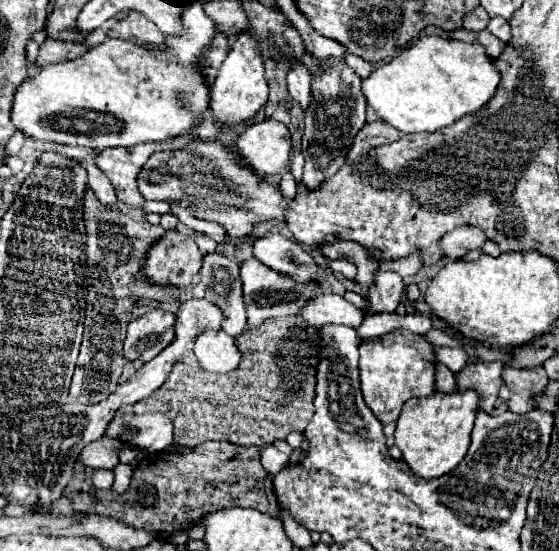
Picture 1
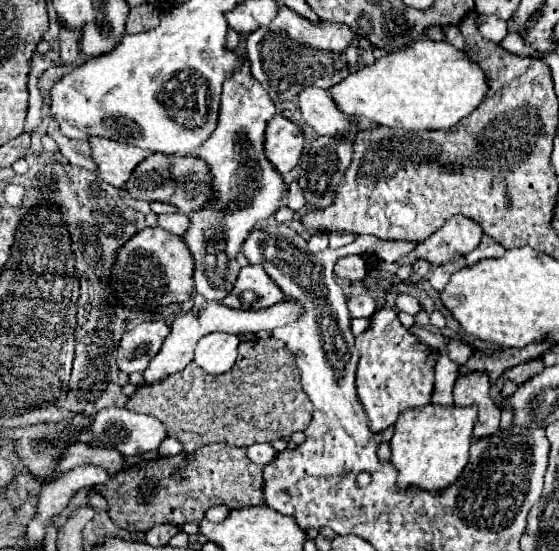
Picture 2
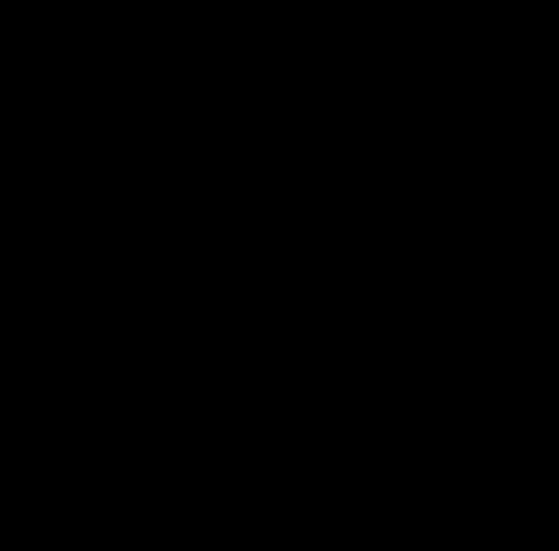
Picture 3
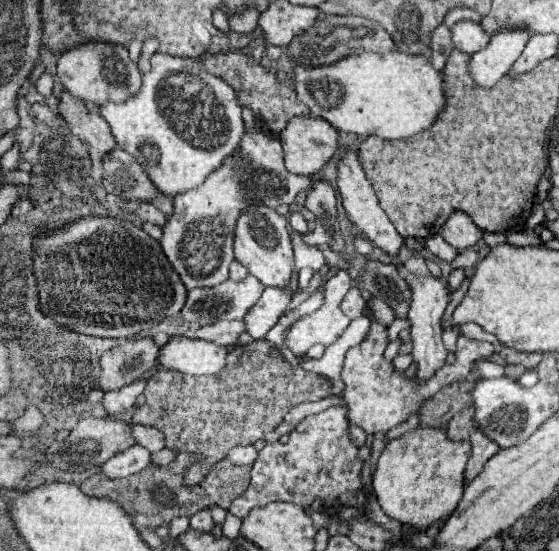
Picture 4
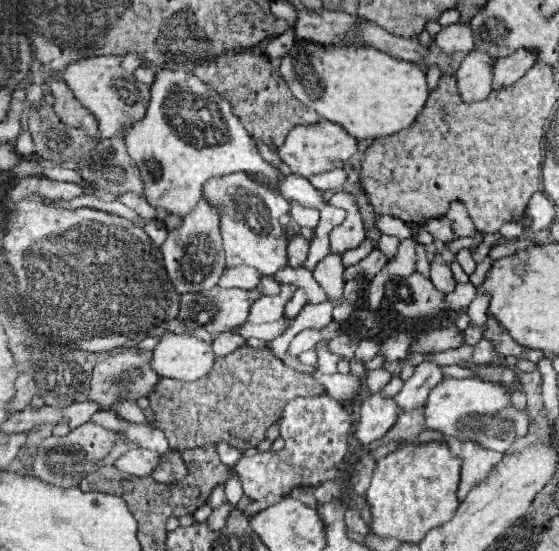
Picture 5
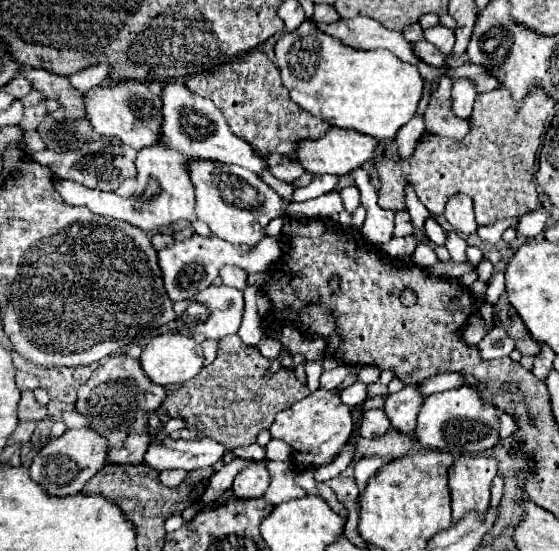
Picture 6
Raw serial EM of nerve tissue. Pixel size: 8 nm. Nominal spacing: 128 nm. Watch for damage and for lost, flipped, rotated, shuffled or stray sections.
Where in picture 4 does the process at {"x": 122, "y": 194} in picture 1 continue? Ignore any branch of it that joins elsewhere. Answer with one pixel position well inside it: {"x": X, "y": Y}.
{"x": 92, "y": 128}

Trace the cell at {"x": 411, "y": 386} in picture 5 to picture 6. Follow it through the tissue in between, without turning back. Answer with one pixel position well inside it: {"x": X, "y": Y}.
{"x": 401, "y": 408}

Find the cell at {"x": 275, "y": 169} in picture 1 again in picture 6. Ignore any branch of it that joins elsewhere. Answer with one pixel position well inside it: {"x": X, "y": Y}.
{"x": 342, "y": 151}

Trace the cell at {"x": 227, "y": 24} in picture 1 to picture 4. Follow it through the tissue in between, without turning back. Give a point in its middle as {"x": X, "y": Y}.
{"x": 281, "y": 22}

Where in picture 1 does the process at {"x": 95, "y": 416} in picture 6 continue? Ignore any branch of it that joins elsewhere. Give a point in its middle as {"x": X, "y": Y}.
{"x": 147, "y": 337}

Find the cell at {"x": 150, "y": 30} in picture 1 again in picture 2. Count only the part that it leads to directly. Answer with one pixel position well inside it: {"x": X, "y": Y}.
{"x": 144, "y": 18}

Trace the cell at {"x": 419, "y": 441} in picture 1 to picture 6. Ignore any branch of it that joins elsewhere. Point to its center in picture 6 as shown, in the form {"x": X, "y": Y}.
{"x": 408, "y": 503}

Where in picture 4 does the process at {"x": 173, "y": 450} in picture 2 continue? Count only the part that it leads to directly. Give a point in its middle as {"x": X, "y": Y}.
{"x": 147, "y": 437}

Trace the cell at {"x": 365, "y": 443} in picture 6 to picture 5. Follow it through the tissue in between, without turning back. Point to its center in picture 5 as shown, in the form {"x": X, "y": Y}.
{"x": 409, "y": 430}

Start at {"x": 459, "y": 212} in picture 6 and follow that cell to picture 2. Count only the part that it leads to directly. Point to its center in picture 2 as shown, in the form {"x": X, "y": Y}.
{"x": 459, "y": 236}

